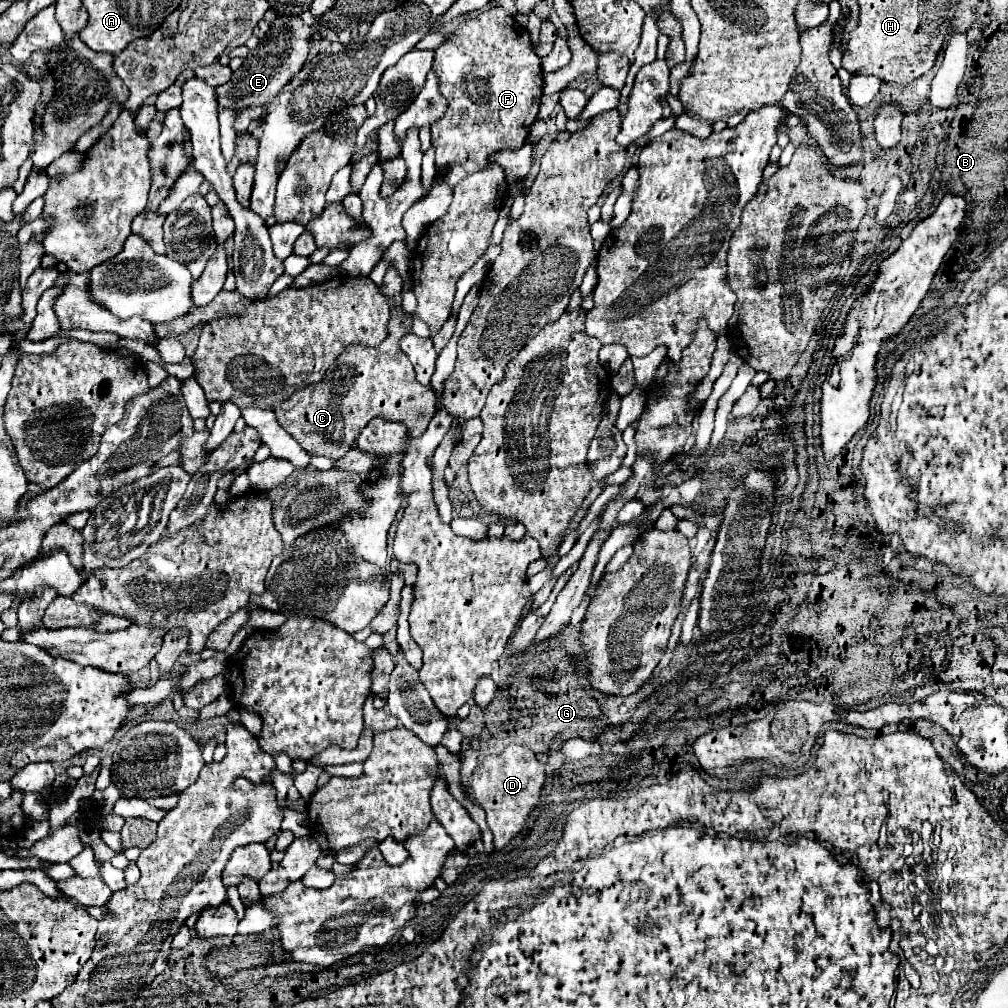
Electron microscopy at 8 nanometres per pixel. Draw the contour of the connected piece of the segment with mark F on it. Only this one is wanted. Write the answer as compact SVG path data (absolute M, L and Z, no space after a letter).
M491 8L491 10L483 10L481 14L477 14L475 18L467 18L451 36L445 44L441 44L437 50L435 50L435 60L433 60L433 70L437 72L439 76L439 88L441 88L441 94L447 98L449 102L449 108L445 112L443 118L439 118L435 124L431 124L431 144L435 148L435 168L437 168L437 180L439 182L445 182L449 186L455 186L459 184L459 180L471 176L473 172L481 170L481 168L487 168L491 166L491 154L497 154L497 152L503 152L503 150L519 150L529 132L527 128L531 128L531 124L535 122L537 114L539 114L539 100L541 100L541 88L543 88L543 76L541 76L541 60L539 56L533 52L531 48L531 42L529 42L529 32L525 28L521 28L507 12L503 12L501 8Z

